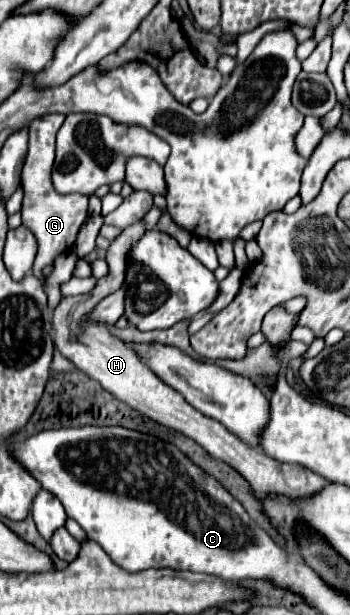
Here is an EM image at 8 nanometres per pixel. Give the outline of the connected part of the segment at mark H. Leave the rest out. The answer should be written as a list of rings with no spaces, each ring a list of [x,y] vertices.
[[[144,218],[128,228],[124,228],[120,232],[120,236],[116,240],[110,242],[108,250],[106,250],[106,262],[108,262],[108,276],[96,280],[96,286],[92,292],[88,294],[80,294],[80,296],[68,296],[62,298],[58,308],[54,310],[54,328],[56,328],[56,348],[78,368],[82,370],[86,376],[98,380],[110,394],[114,394],[118,400],[122,400],[124,404],[128,404],[130,408],[138,410],[140,414],[152,418],[154,422],[168,426],[176,432],[182,432],[184,436],[196,440],[210,456],[230,464],[234,470],[238,470],[248,482],[250,486],[264,496],[286,496],[292,500],[300,500],[306,496],[312,496],[316,492],[320,492],[324,486],[328,486],[330,482],[326,478],[320,478],[318,474],[314,474],[308,468],[300,468],[296,464],[284,464],[284,462],[276,462],[274,458],[268,458],[268,454],[248,446],[246,442],[242,442],[236,434],[232,434],[230,430],[226,430],[224,426],[220,426],[220,422],[200,414],[192,404],[188,404],[180,392],[172,390],[168,384],[164,384],[136,354],[134,348],[130,348],[128,344],[124,344],[122,340],[118,340],[116,336],[110,334],[110,330],[106,326],[100,324],[88,324],[88,326],[80,326],[84,314],[88,314],[104,296],[116,292],[122,284],[124,284],[124,270],[126,270],[126,256],[128,256],[128,248],[144,234],[146,230],[146,222]]]

